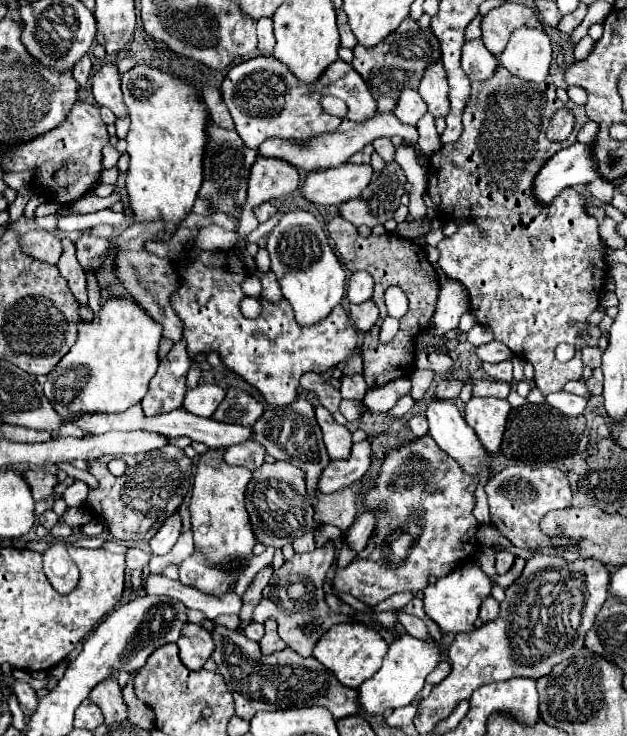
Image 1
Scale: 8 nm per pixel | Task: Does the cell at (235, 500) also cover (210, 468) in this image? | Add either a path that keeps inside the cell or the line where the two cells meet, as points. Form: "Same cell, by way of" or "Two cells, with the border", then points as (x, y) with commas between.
Same cell, by way of (225, 482)

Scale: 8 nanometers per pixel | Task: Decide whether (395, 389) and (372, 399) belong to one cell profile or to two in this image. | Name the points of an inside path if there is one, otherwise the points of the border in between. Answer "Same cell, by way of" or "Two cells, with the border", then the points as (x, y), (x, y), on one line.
Same cell, by way of (384, 392)

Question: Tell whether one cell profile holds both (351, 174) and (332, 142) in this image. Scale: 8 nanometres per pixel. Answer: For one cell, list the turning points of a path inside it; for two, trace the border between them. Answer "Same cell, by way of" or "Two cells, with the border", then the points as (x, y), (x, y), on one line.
Two cells, with the border (309, 172), (316, 171), (319, 169), (330, 169), (331, 167), (340, 167), (343, 166), (343, 163), (348, 162)

